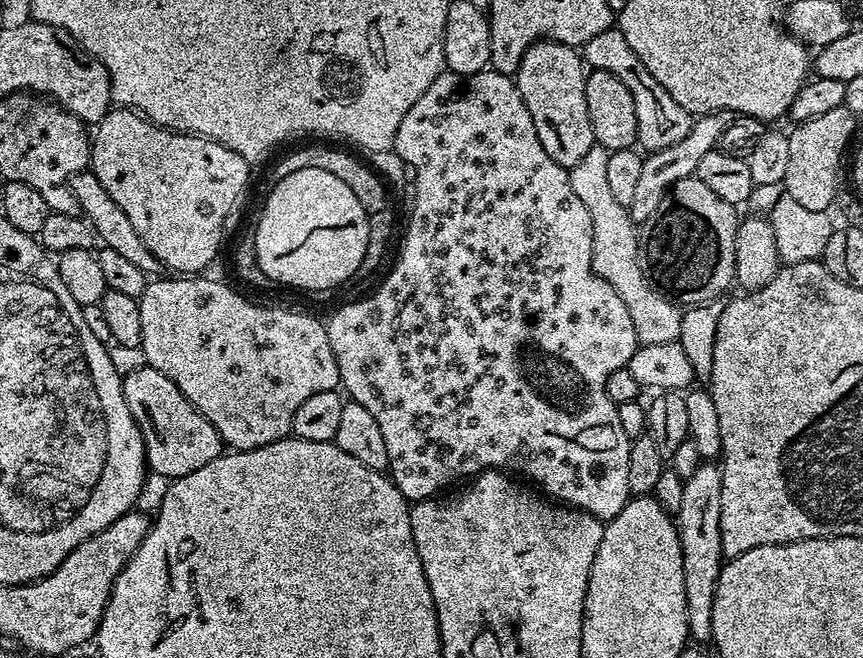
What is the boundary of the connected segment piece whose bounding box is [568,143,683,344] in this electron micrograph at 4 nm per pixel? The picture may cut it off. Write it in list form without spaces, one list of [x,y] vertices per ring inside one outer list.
[[[597,144],[568,169],[570,187],[574,195],[586,206],[592,223],[592,269],[598,278],[610,282],[622,298],[626,310],[634,322],[634,334],[640,344],[674,344],[679,338],[683,311],[676,301],[661,296],[652,283],[642,274],[638,258],[640,233],[632,221],[627,207],[614,198],[614,189],[610,187],[610,158],[607,148]]]

